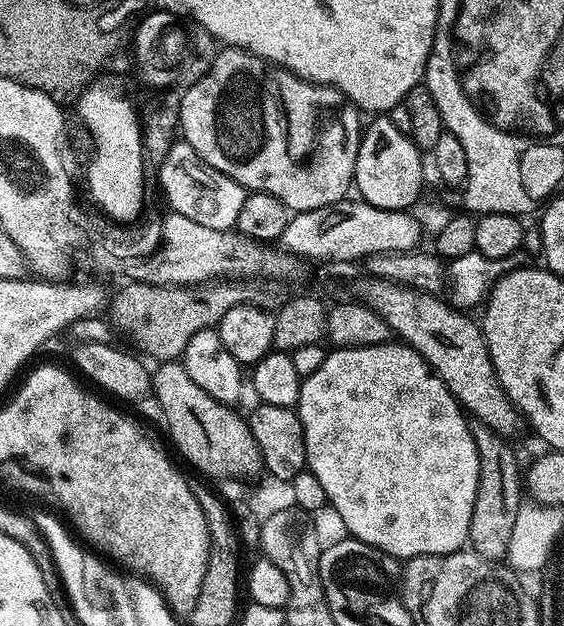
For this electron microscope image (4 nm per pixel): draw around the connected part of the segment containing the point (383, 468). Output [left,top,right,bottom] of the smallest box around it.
[296,340,480,560]

